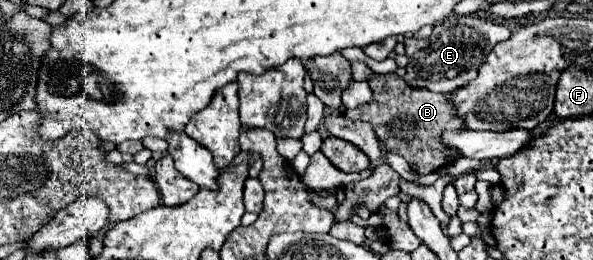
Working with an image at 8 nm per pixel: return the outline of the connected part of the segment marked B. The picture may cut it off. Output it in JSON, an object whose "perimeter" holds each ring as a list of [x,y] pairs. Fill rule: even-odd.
{"perimeter":[[[395,72],[373,76],[369,86],[373,90],[371,104],[345,110],[349,120],[369,122],[385,150],[401,154],[421,174],[441,170],[449,162],[457,160],[457,152],[449,152],[449,148],[441,144],[441,132],[461,132],[461,120],[457,120],[453,116],[453,108],[449,108],[449,94],[429,92],[427,88],[413,88],[405,84],[405,80]]]}

